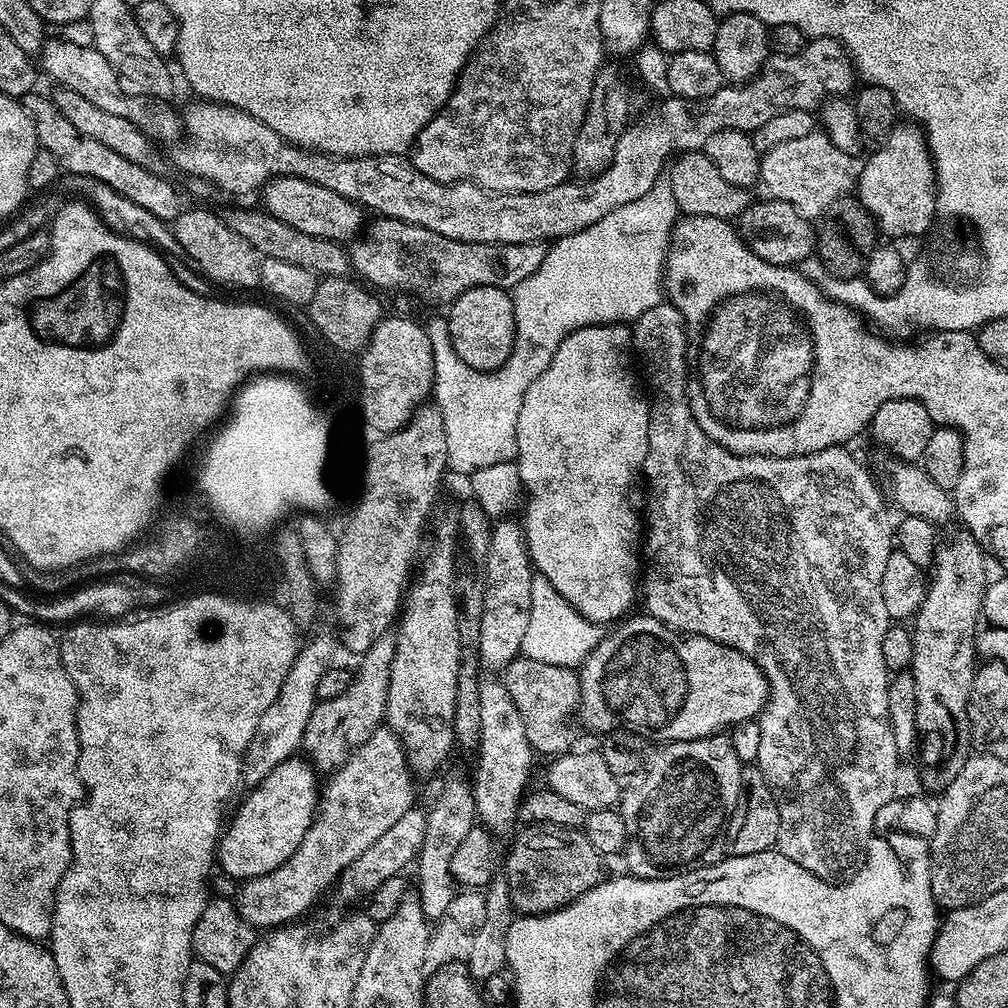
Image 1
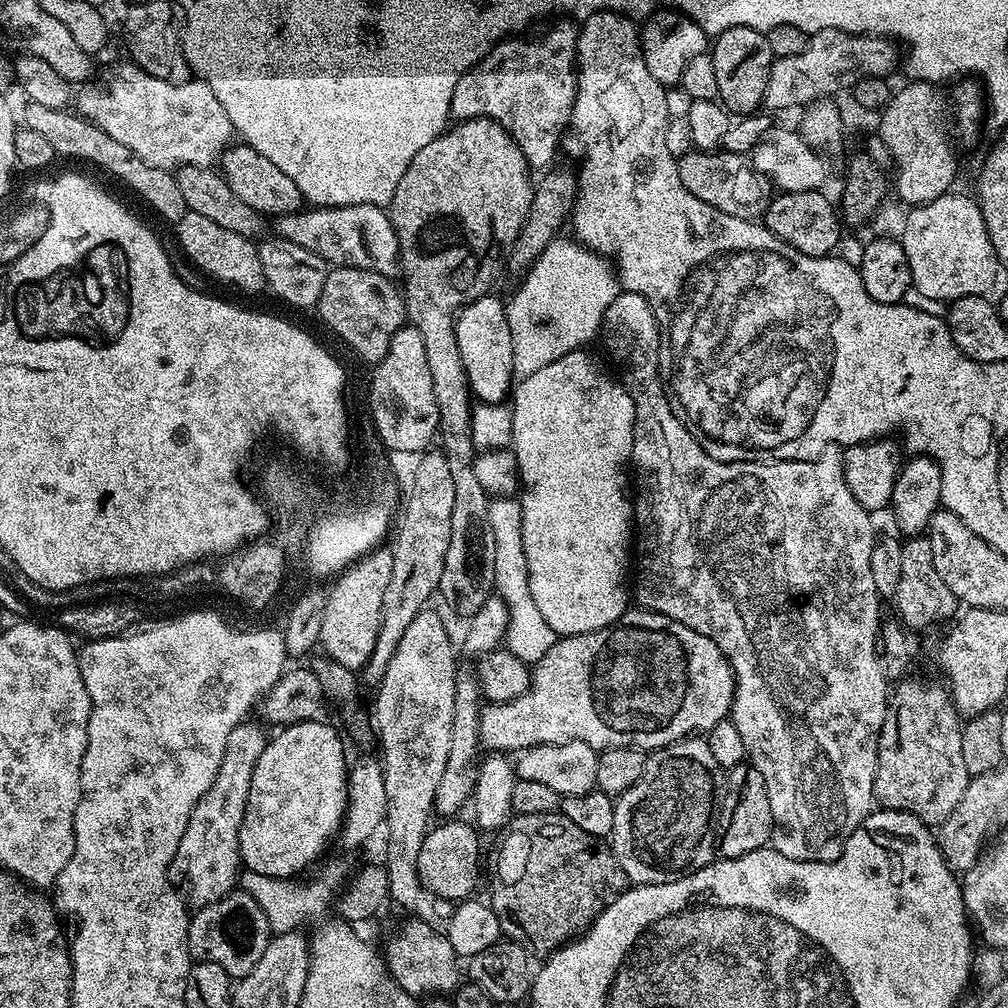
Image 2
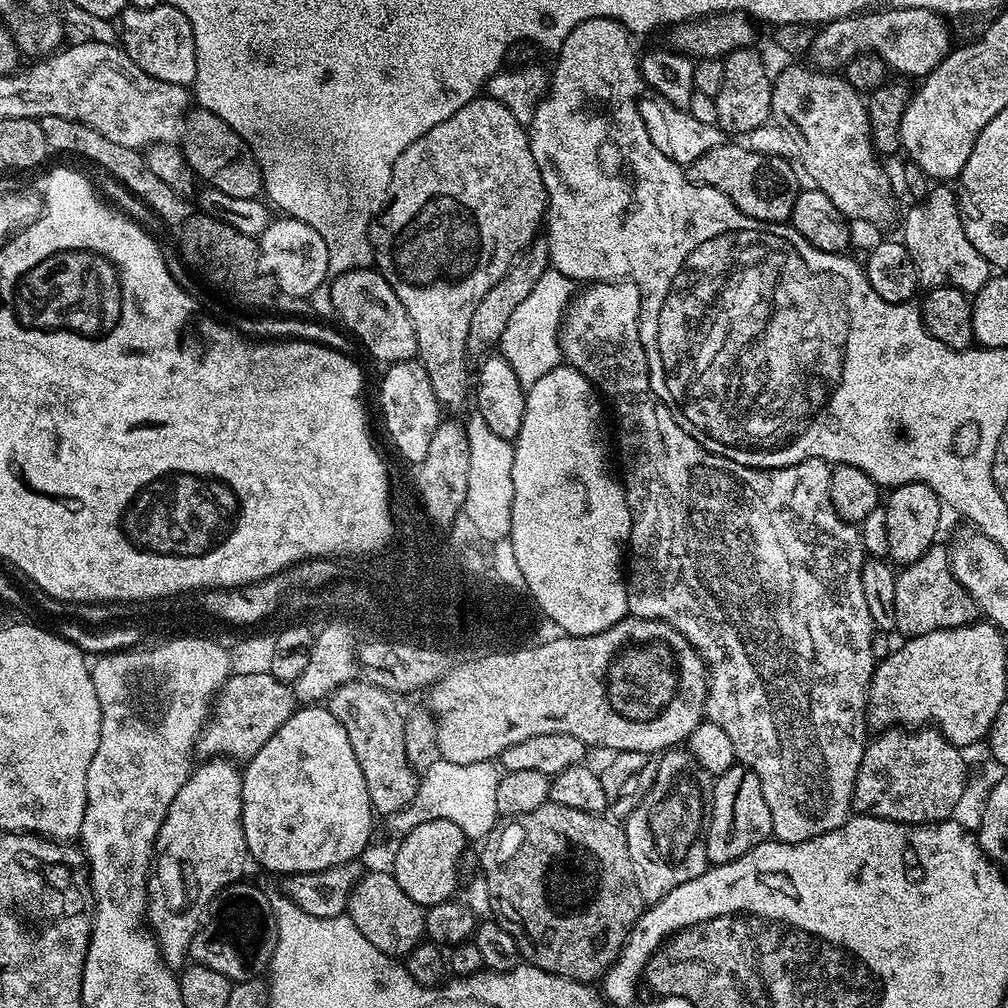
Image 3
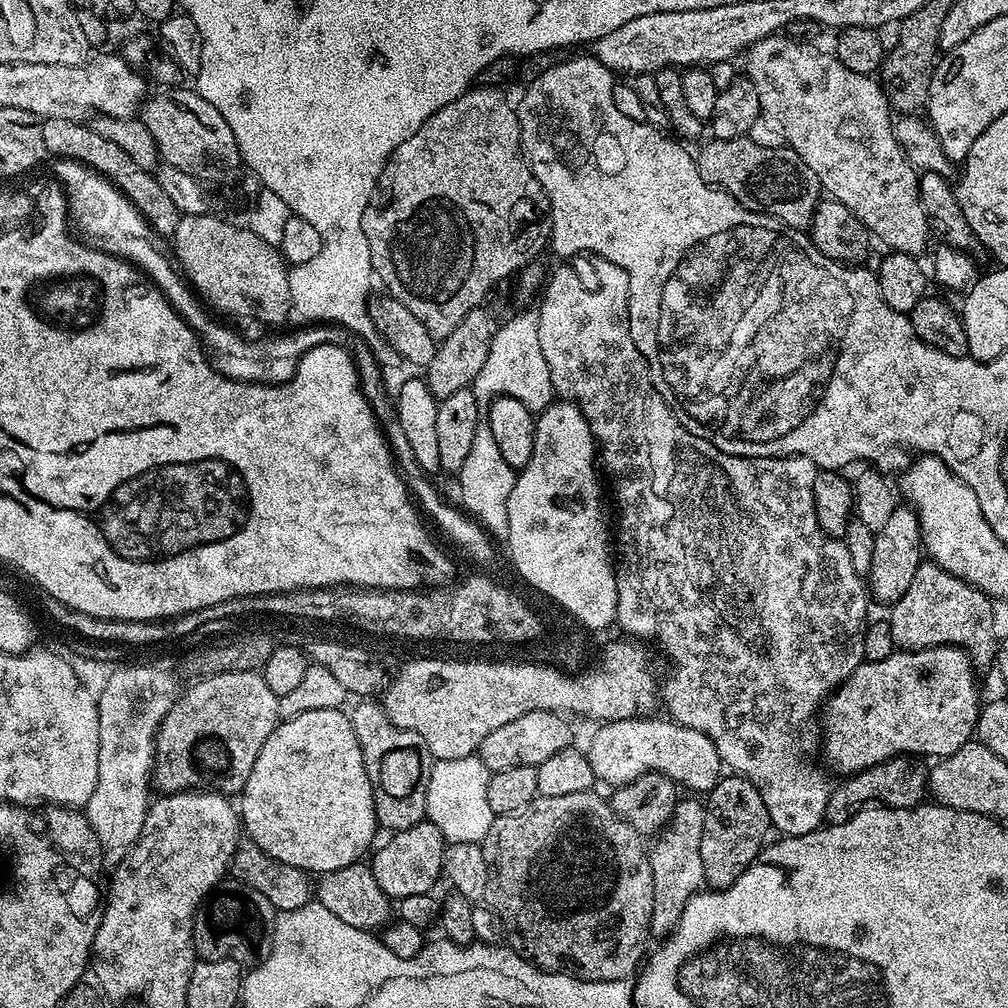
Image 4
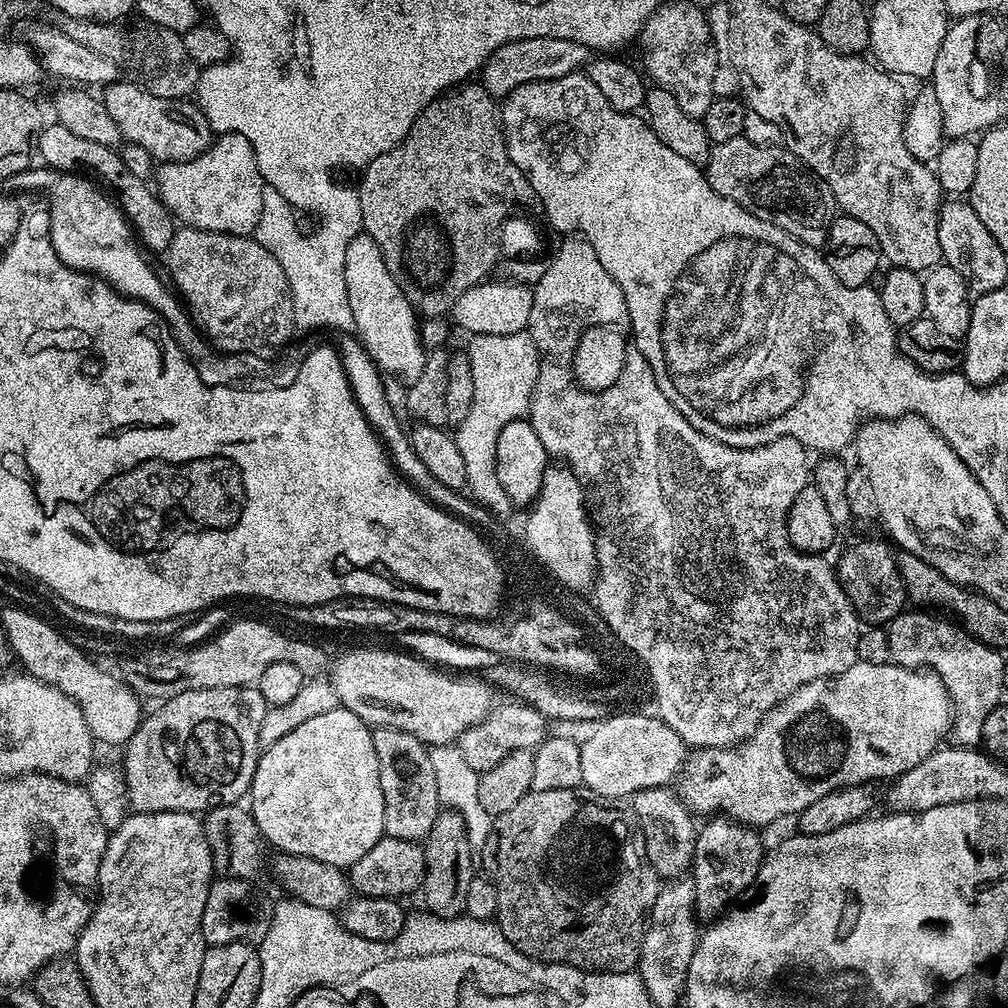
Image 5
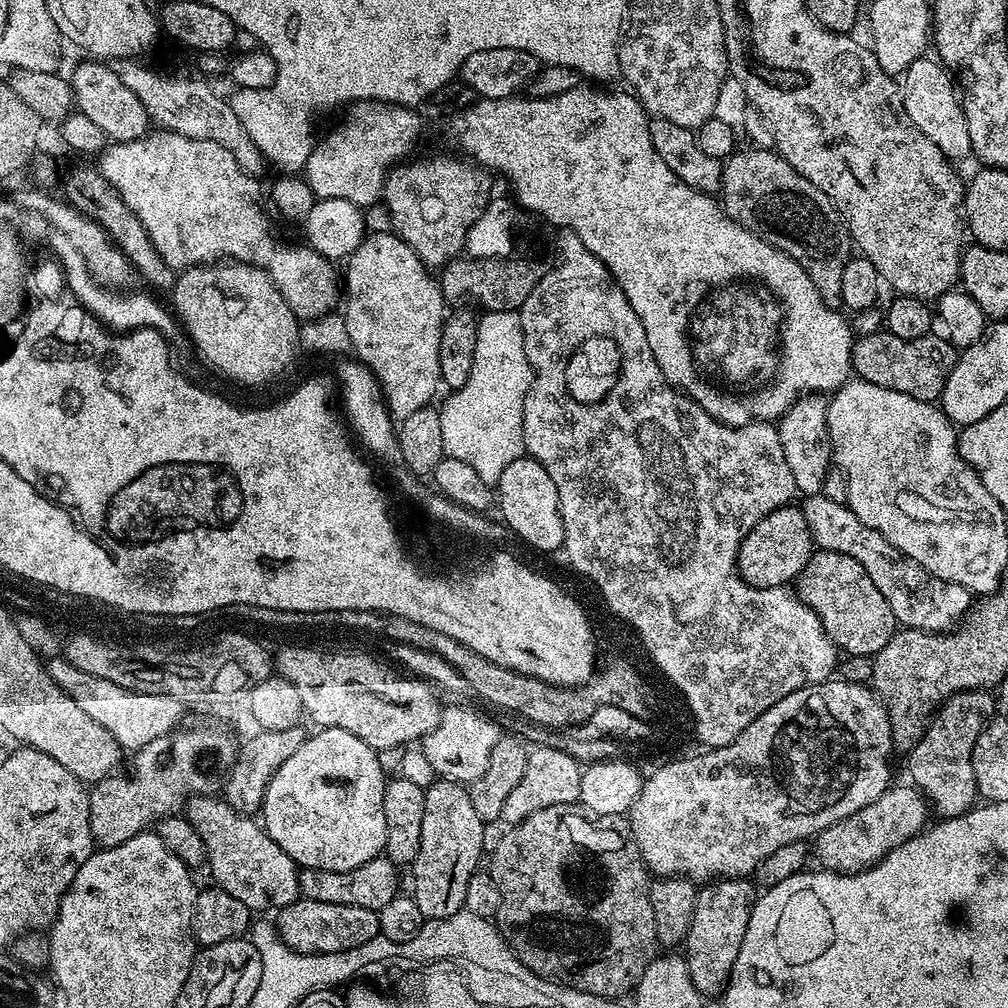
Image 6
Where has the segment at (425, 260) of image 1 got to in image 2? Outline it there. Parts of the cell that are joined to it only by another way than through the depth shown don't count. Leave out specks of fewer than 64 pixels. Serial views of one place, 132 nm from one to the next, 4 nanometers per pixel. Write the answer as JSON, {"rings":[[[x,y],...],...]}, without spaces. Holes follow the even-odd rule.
{"rings":[[[370,203],[345,204],[342,207],[316,206],[299,212],[273,217],[273,235],[295,245],[305,246],[333,267],[356,267],[393,277],[399,271],[400,247],[391,215],[381,206]]]}

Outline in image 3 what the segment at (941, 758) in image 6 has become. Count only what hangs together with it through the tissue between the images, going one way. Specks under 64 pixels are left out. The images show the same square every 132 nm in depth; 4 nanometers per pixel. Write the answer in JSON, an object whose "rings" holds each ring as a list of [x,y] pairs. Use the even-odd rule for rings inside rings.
{"rings":[[[937,542],[918,562],[905,564],[899,569],[894,586],[894,614],[897,633],[911,638],[930,634],[934,630],[961,628],[977,619],[978,609],[974,598],[958,582],[952,573],[952,557],[947,547]]]}

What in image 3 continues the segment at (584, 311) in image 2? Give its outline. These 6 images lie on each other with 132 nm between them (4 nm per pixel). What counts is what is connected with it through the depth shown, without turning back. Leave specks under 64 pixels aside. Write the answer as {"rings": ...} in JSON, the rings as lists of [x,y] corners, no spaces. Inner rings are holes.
{"rings":[[[549,270],[546,274],[542,274],[542,278],[538,278],[534,290],[530,290],[530,294],[516,307],[514,314],[510,314],[510,323],[506,325],[498,348],[510,362],[514,374],[518,374],[521,384],[531,386],[534,382],[538,382],[538,378],[542,378],[542,374],[550,374],[550,370],[554,370],[561,363],[560,322],[564,318],[564,309],[567,308],[573,295],[574,281],[558,271]]]}

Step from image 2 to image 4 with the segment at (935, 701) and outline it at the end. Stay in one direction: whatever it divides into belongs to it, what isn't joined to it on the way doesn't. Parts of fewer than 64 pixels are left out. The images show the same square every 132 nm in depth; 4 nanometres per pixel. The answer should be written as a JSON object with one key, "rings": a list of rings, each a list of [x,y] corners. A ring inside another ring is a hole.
{"rings":[[[895,756],[892,760],[882,762],[878,766],[870,766],[861,772],[854,772],[843,777],[841,784],[832,789],[826,802],[825,821],[828,824],[841,824],[854,814],[858,814],[869,806],[885,808],[915,808],[925,799],[928,792],[928,774],[925,765],[910,756]]]}

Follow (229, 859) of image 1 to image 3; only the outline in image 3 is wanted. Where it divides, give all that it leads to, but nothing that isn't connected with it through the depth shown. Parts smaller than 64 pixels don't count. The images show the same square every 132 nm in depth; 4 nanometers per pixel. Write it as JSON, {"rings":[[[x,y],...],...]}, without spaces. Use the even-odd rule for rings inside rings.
{"rings":[[[297,707],[290,719],[280,727],[278,734],[274,734],[274,738],[270,738],[270,742],[266,742],[266,746],[262,746],[262,750],[258,750],[258,754],[254,754],[254,758],[243,765],[240,785],[242,786],[242,830],[244,831],[244,841],[248,847],[249,857],[253,861],[256,859],[266,871],[284,872],[283,874],[318,872],[363,857],[364,847],[367,846],[368,839],[372,836],[374,809],[370,802],[370,794],[366,790],[366,778],[362,774],[362,766],[358,766],[358,758],[354,758],[350,738],[346,734],[346,730],[338,722],[338,718],[334,718],[334,714],[329,712],[327,707]]]}

